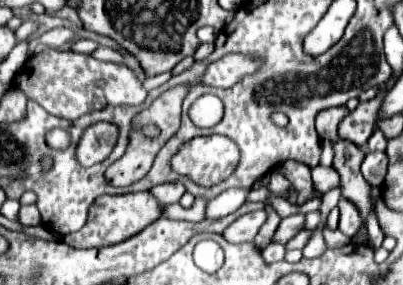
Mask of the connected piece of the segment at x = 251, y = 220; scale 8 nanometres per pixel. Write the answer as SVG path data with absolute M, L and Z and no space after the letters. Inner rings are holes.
M256 210L256 212L250 212L250 214L244 214L240 216L236 222L232 222L226 230L224 230L224 238L228 242L248 242L248 240L254 240L254 236L258 234L260 226L266 222L268 218L268 212L266 210Z

